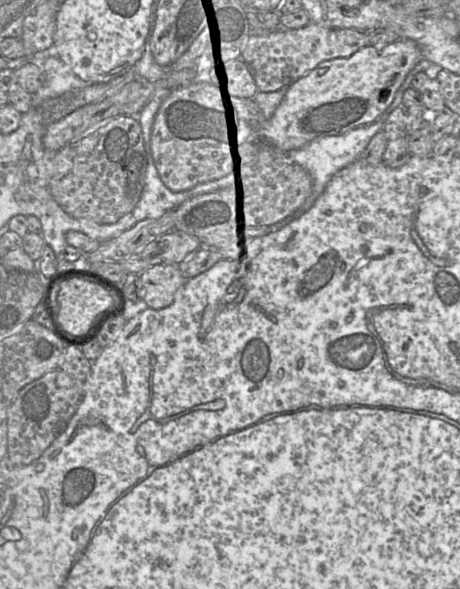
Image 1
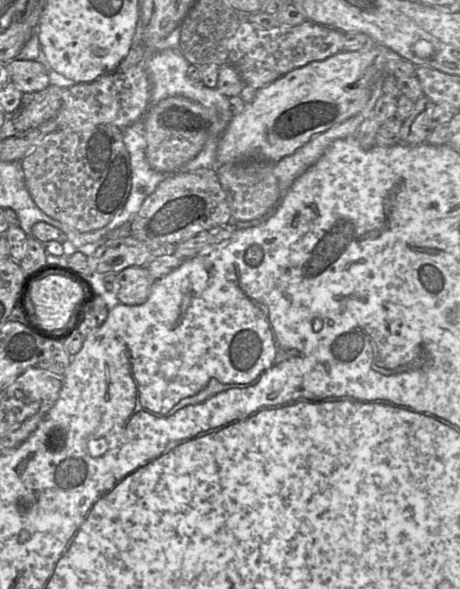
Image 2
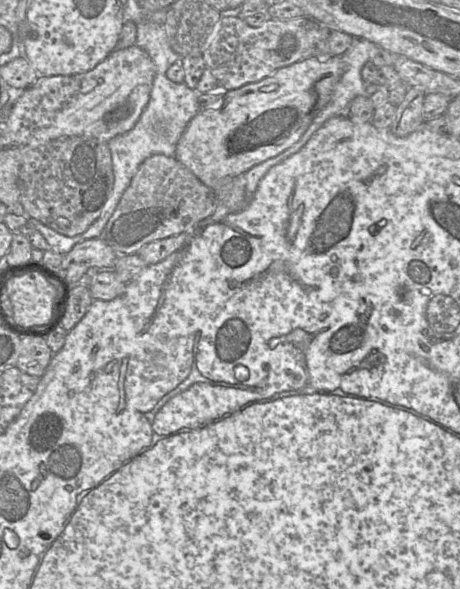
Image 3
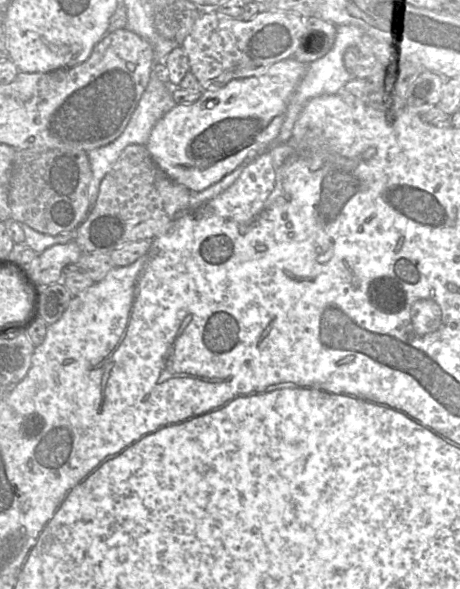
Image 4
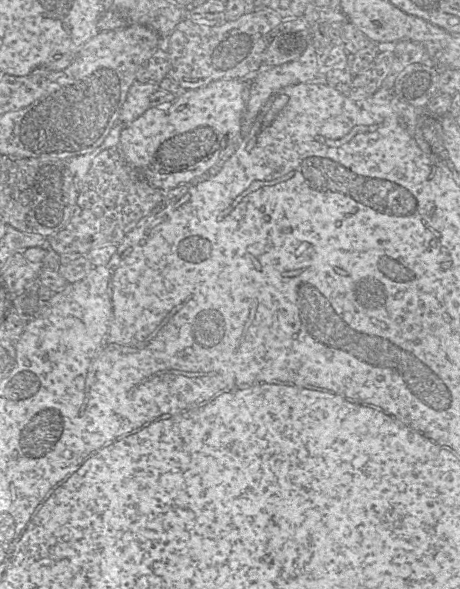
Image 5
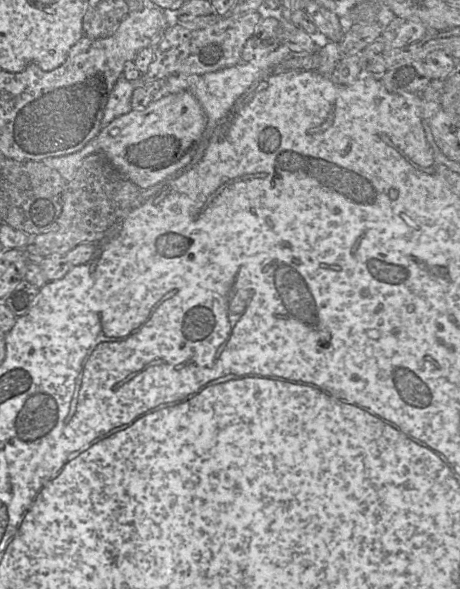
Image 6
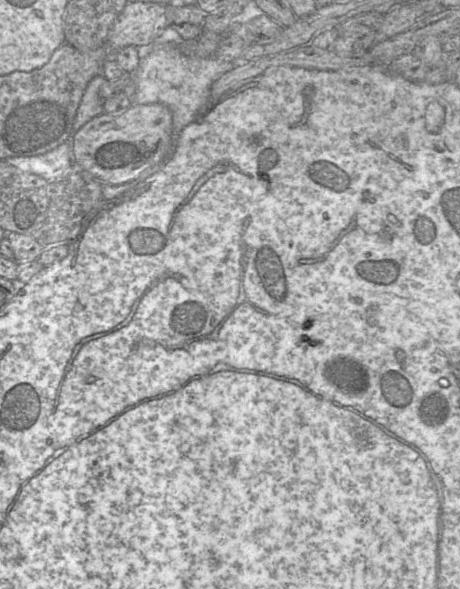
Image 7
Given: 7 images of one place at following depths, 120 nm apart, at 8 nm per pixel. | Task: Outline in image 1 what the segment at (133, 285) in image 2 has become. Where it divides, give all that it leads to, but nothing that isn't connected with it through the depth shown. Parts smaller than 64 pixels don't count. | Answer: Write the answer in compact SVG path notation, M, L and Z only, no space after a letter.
M178 264L152 266L136 275L137 297L149 308L166 308L186 280Z

